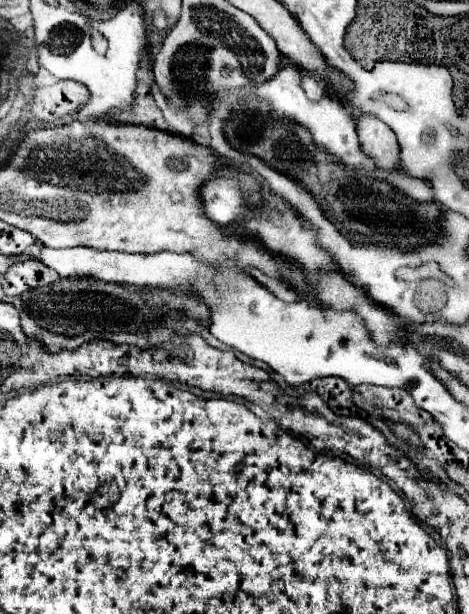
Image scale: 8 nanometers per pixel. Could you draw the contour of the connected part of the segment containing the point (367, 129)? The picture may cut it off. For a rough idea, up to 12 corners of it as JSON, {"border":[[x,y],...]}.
{"border":[[376,116],[356,118],[362,152],[384,172],[400,172],[396,134]]}

